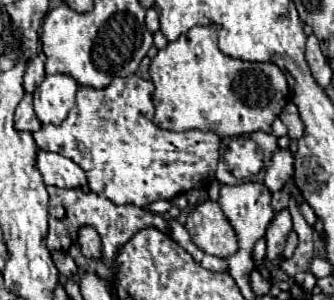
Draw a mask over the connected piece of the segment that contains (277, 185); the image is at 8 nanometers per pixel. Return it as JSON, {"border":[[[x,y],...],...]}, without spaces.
{"border":[[[279,148],[271,158],[271,164],[267,168],[263,182],[271,192],[279,192],[291,176],[293,176],[293,154],[291,150]]]}

